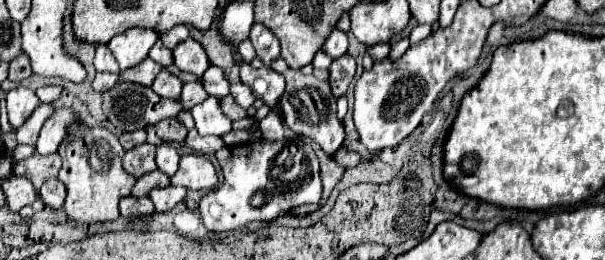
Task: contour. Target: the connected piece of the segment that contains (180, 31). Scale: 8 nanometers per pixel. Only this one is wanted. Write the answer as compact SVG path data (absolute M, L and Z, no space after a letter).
M180 24L180 26L174 26L170 32L166 32L166 34L162 34L160 36L160 40L166 44L166 48L170 48L170 50L174 50L180 42L184 42L188 38L188 26L184 26L184 24Z

